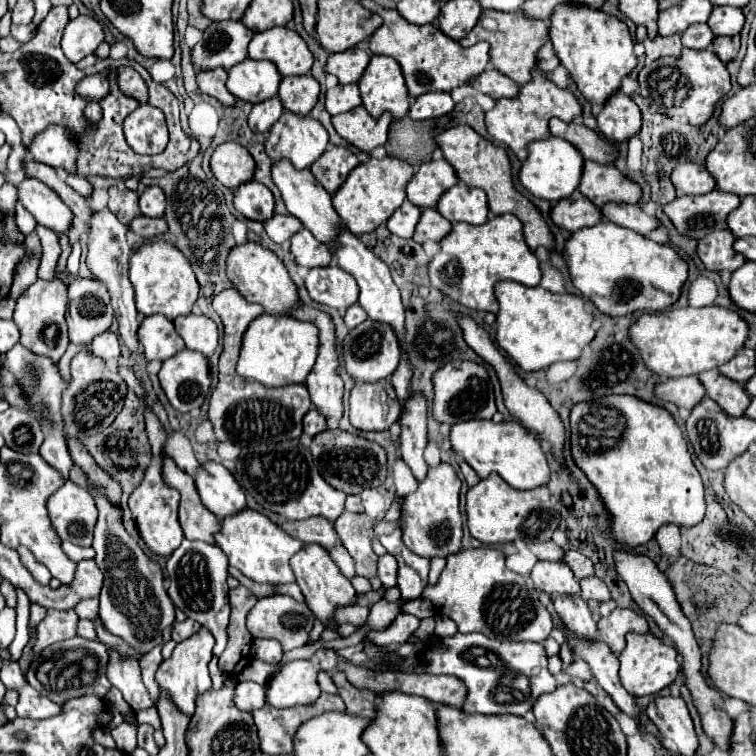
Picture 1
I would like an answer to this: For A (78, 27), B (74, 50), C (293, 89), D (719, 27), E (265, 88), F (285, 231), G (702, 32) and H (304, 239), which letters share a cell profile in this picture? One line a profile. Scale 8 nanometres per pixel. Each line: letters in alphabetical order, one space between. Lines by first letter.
A B
C
D
E
F
G
H

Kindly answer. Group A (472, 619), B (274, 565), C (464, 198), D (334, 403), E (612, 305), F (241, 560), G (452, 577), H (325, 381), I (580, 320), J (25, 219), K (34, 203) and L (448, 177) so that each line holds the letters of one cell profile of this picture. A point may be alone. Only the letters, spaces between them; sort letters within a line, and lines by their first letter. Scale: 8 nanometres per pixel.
A G
B F
C
D H
E
I
J
K
L

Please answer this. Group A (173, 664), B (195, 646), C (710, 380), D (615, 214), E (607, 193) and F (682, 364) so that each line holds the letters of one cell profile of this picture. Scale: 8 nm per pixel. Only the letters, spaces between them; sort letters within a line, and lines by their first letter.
A B
C
D
E
F

